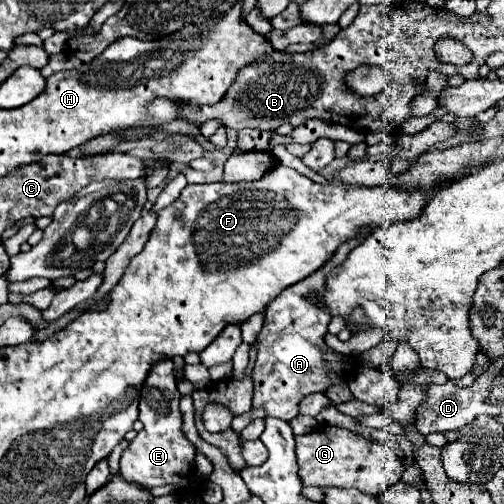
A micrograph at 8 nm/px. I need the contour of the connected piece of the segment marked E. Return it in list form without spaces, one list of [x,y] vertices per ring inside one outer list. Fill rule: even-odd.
[[[163,359],[155,363],[143,385],[141,395],[143,397],[139,403],[139,421],[145,427],[121,453],[121,475],[123,479],[129,479],[131,483],[137,485],[145,487],[175,485],[179,491],[187,493],[191,491],[191,487],[201,485],[201,479],[195,469],[195,445],[185,437],[181,429],[183,425],[179,409],[181,393],[177,391],[177,381],[173,375],[173,361]]]

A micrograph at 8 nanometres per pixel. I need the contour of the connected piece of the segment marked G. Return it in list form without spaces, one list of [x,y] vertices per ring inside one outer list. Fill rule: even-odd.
[[[321,427],[309,435],[297,437],[297,461],[305,487],[353,487],[369,495],[381,495],[387,487],[395,485],[405,469],[389,447],[343,427]]]

